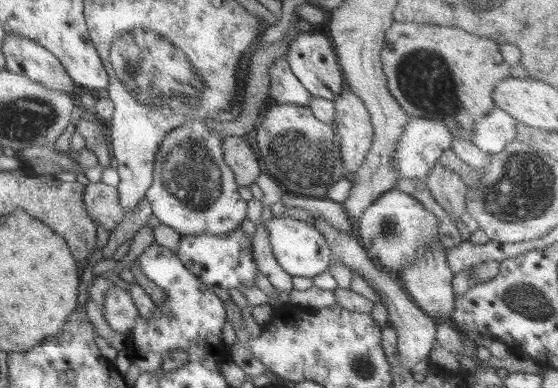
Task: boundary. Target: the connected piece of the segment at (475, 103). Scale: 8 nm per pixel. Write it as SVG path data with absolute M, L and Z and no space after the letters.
M394 22L386 35L387 40L380 51L382 70L391 95L400 103L403 111L409 116L442 121L452 132L453 139L471 140L476 119L485 117L489 110L496 107L493 99L496 83L511 75L512 66L503 60L499 45L491 39L473 37L463 29L415 23Z

